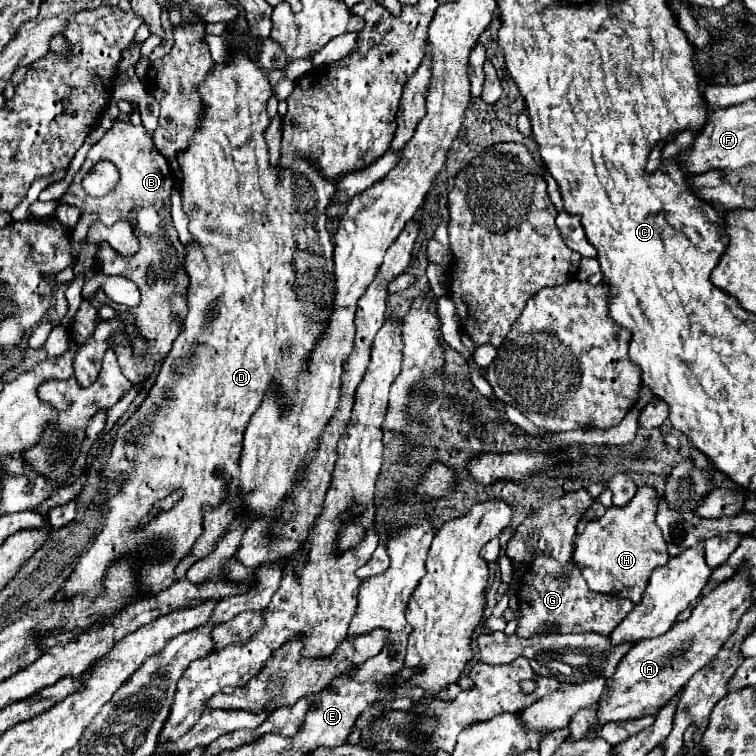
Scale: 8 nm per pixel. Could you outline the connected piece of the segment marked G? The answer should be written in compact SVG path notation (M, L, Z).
M538 556L538 560L534 560L534 564L530 566L530 572L522 576L522 588L518 588L516 592L522 614L518 618L518 636L530 638L548 634L550 628L558 628L558 632L596 632L608 636L634 608L630 600L590 592L582 578L582 572L572 572L568 580L562 580L558 572L560 568L558 564L554 564L554 560L550 560L550 556Z

